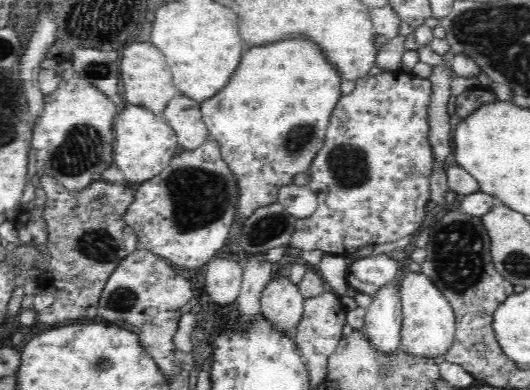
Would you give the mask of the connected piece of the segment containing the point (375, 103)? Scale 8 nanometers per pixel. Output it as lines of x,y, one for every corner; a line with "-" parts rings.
393,71
381,73
381,75
365,76
355,80
354,90
348,95
341,96
337,105
333,108
329,123
326,125
323,141
317,153
314,153
310,161
307,173
310,176
308,187
316,199
316,208
304,218
296,218
293,222
293,231
290,235
287,247
299,249
299,251
323,251
325,254
350,255
360,247
379,245
379,243
391,243
407,234
417,236
421,225
425,220
427,209
431,206
429,176
432,168
432,151
426,140
426,107
429,101
431,84
428,79
415,77
411,72

